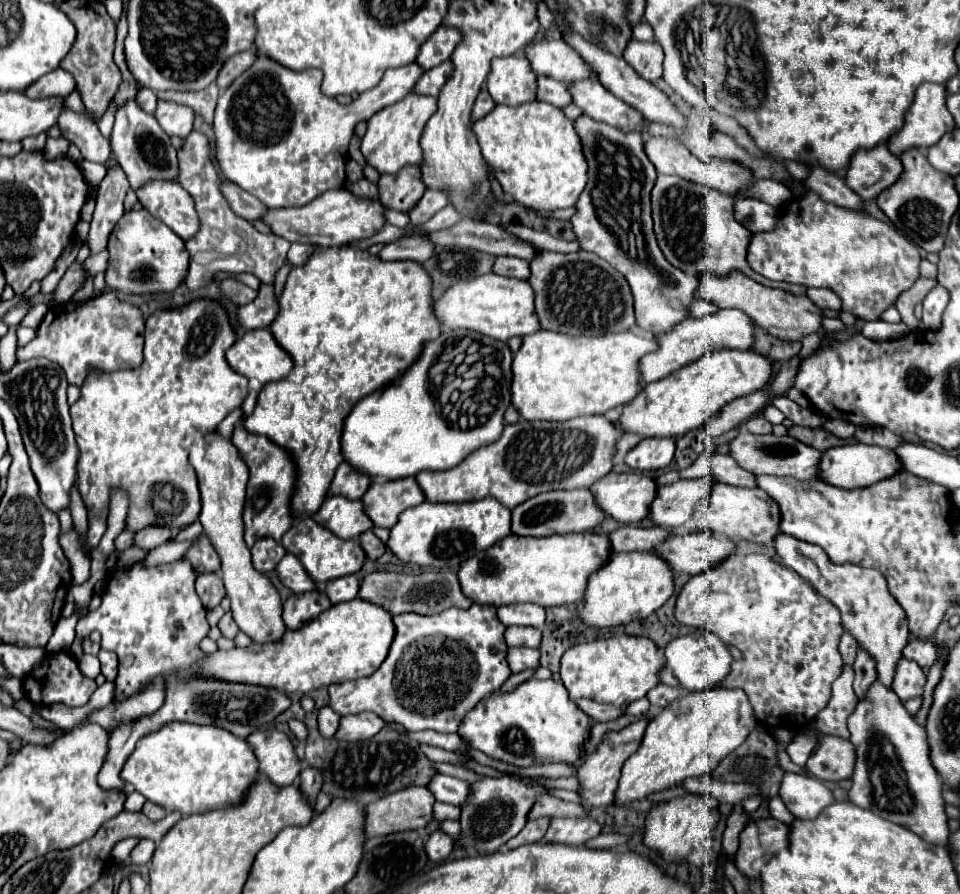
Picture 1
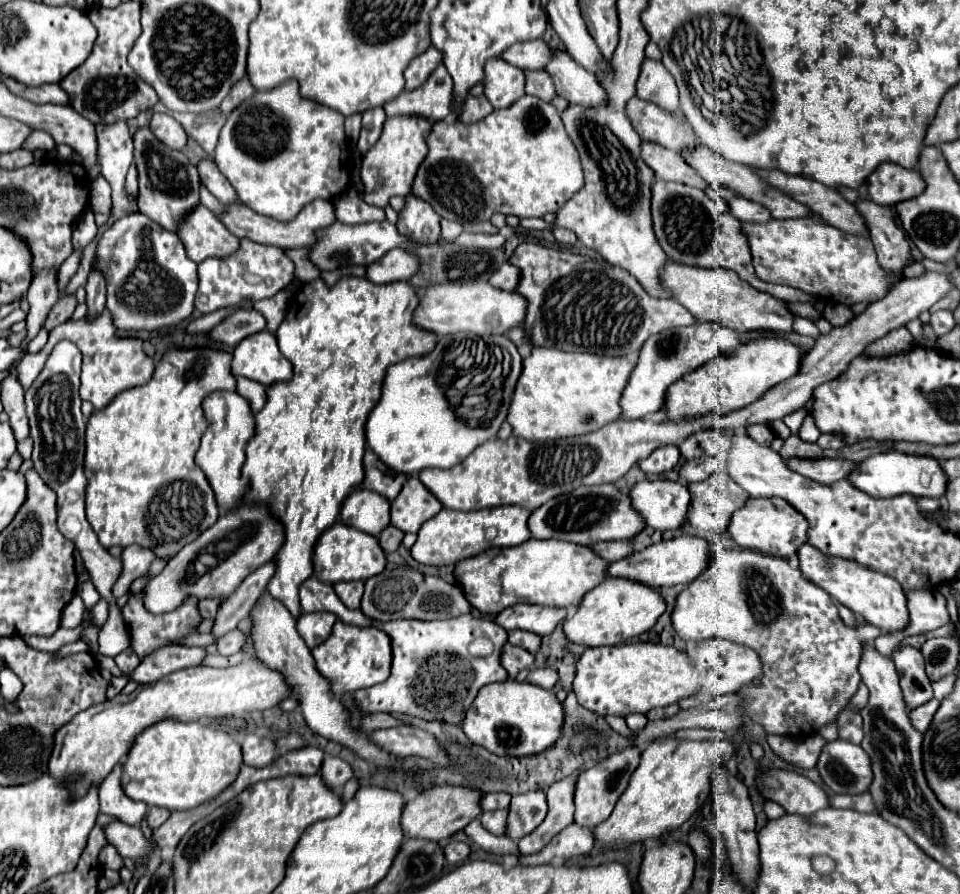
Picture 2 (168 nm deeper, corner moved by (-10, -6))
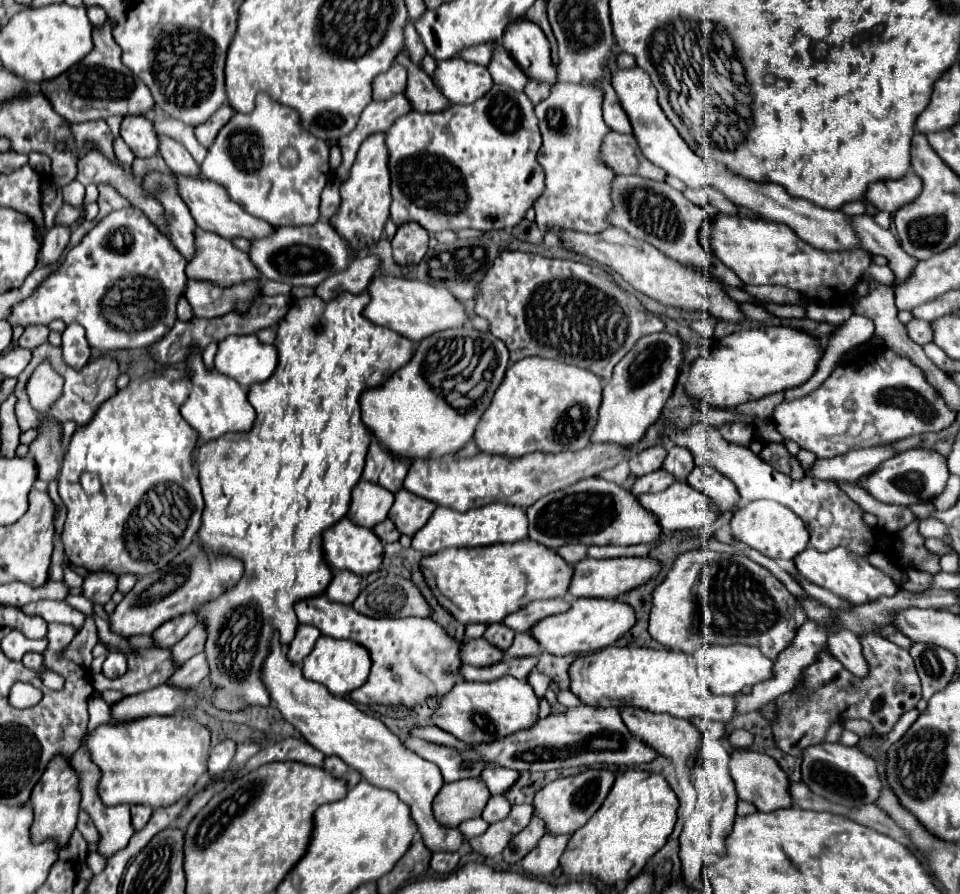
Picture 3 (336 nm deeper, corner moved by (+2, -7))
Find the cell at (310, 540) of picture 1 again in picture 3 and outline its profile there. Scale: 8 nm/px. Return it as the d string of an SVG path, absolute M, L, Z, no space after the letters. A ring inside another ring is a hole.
M342 518L322 534L324 560L332 570L350 570L358 576L376 572L382 564L382 544L370 528L356 528Z

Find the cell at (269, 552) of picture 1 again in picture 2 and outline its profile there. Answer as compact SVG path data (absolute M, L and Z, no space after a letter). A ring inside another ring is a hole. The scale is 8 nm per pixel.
M266 563L260 569L256 569L254 573L250 573L242 585L226 599L222 599L218 615L214 619L212 625L212 635L214 639L220 639L222 635L226 635L228 631L236 629L236 625L250 615L252 607L256 605L258 597L264 593L270 577L274 575L274 563Z

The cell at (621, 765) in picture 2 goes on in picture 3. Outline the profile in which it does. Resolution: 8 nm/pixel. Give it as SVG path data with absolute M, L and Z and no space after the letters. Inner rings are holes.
M588 768L588 770L582 770L574 776L558 778L554 782L550 782L548 786L544 786L544 790L540 790L536 794L534 812L538 816L544 816L548 832L572 834L572 832L576 832L576 828L584 826L598 812L600 804L604 802L610 788L614 786L614 780L616 780L616 774L608 768L600 768L600 770Z

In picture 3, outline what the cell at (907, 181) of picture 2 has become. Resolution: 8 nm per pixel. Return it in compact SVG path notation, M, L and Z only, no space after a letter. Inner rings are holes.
M908 172L900 180L872 182L866 190L866 200L884 212L896 212L900 206L912 202L922 192L922 180L914 172Z

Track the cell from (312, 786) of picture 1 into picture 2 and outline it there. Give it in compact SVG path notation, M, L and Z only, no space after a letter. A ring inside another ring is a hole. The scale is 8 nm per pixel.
M326 757L320 769L322 779L326 781L328 787L332 787L336 793L342 791L342 787L346 785L348 779L352 779L352 767L348 767L346 761L342 761L340 757Z

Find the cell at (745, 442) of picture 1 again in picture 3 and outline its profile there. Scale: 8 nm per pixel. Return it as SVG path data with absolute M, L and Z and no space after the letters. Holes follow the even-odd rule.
M872 446L862 450L850 450L844 456L816 460L806 472L808 478L836 480L836 482L856 482L858 478L870 474L880 462L894 456L890 446Z

